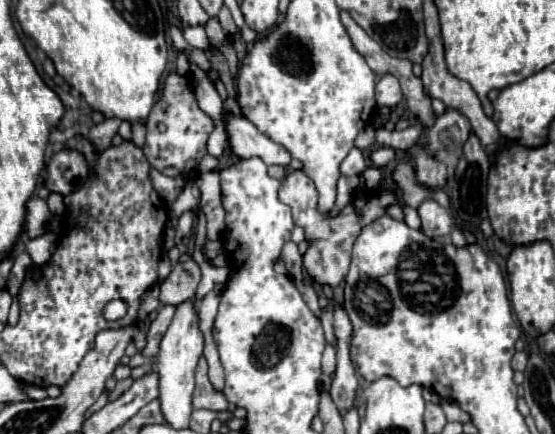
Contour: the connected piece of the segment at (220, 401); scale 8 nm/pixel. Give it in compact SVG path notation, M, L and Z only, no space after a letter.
M201 357L197 365L197 377L195 377L195 393L193 393L193 407L195 409L209 409L209 411L225 411L227 401L223 393L215 391L207 379L207 363Z

